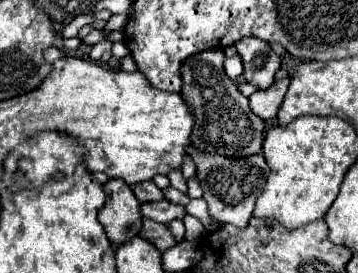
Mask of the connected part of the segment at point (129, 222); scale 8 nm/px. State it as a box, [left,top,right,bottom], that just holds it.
[98,179,142,247]

